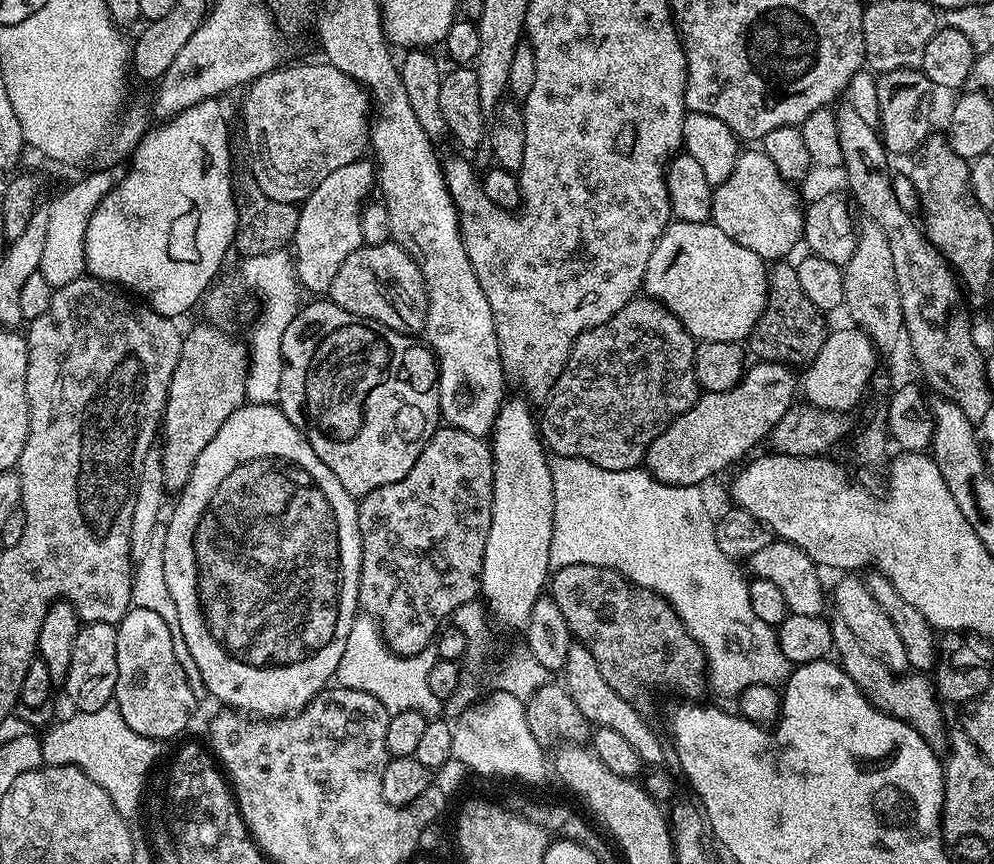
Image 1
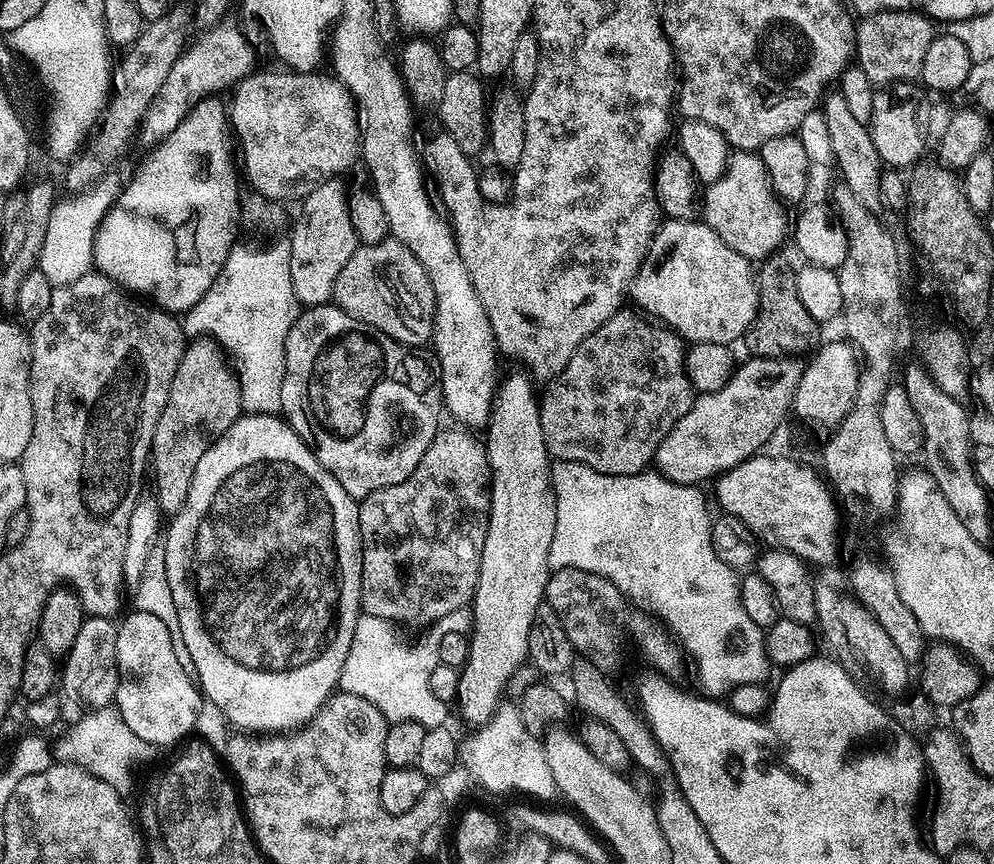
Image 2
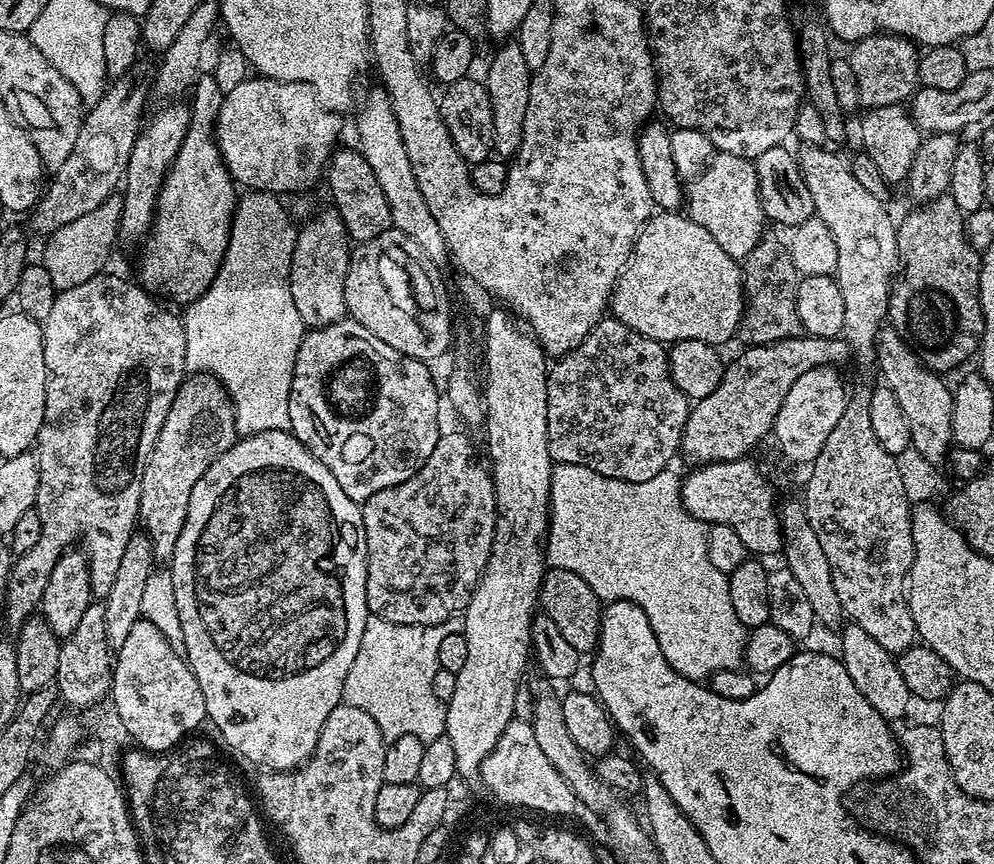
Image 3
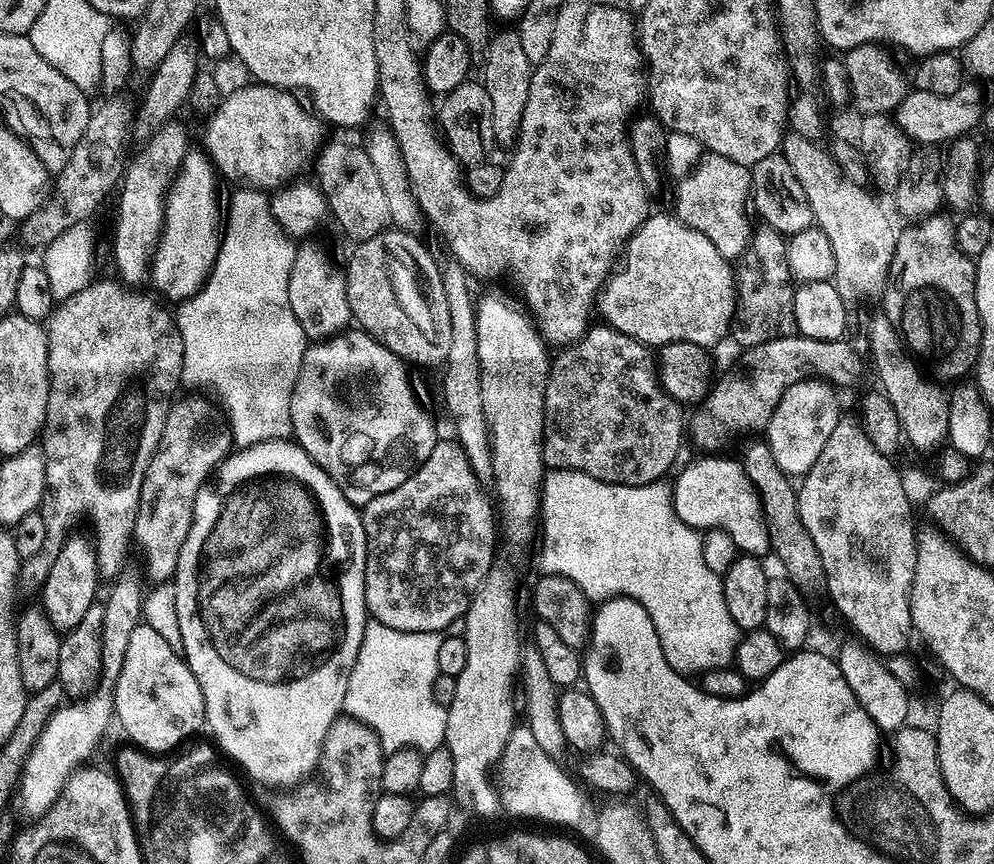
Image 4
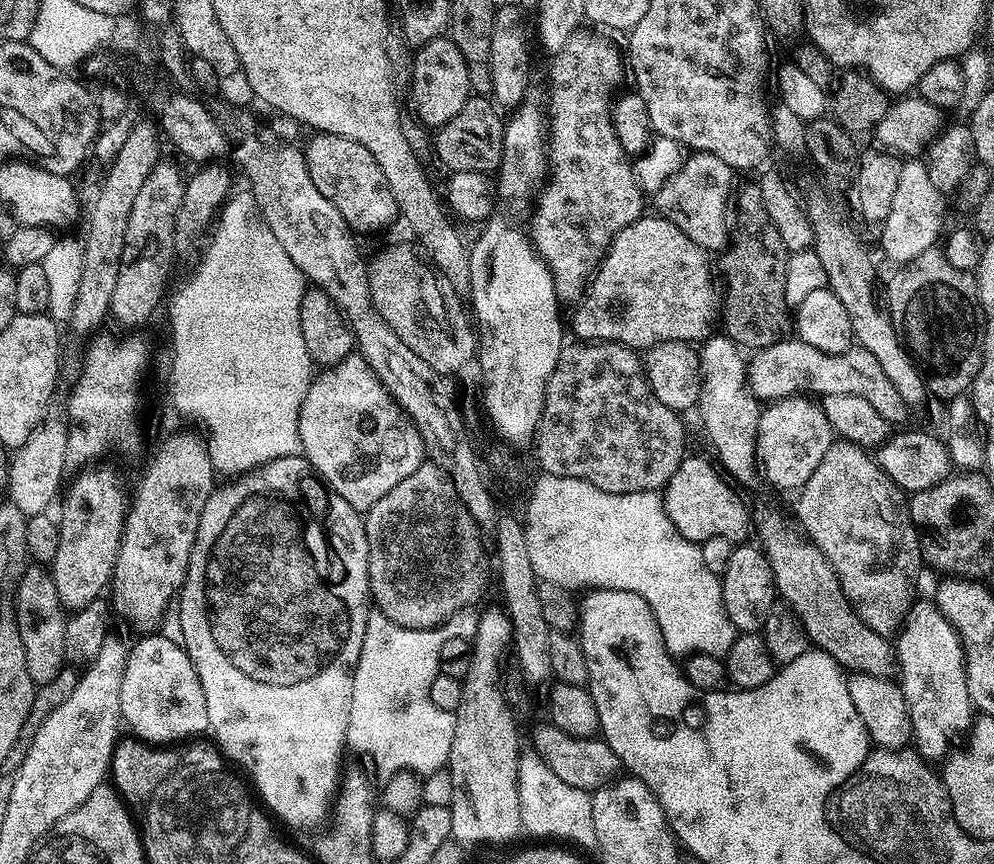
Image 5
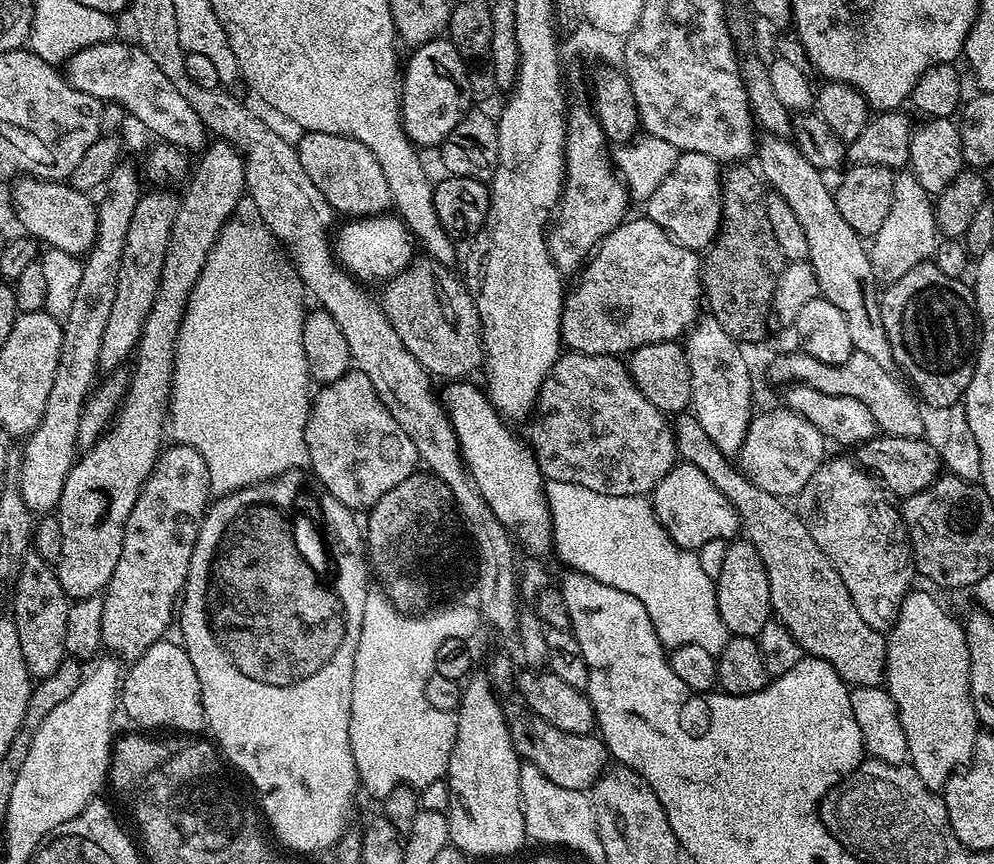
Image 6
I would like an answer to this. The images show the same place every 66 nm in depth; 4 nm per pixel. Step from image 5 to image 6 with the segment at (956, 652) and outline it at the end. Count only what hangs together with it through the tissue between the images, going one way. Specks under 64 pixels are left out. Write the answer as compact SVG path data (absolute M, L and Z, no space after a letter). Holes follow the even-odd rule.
M913 590L902 602L892 631L887 633L886 643L886 687L898 706L902 730L906 730L910 766L928 788L943 789L948 779L971 761L978 735L976 711L970 698L970 654L964 629L930 593Z

